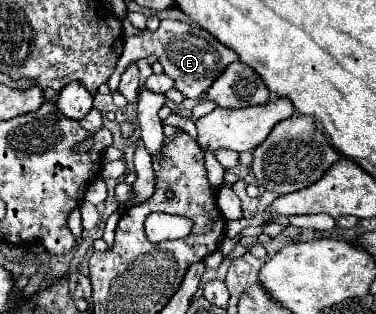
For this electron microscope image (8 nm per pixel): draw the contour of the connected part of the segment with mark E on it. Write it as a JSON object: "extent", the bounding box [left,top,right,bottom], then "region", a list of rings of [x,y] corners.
{"extent":[107,19,239,99],"region":[[[165,19],[165,21],[161,21],[159,29],[153,33],[145,29],[139,35],[125,37],[123,55],[117,61],[117,67],[115,67],[113,75],[109,77],[109,83],[107,83],[111,93],[115,93],[119,79],[121,79],[121,73],[131,65],[131,61],[135,63],[143,57],[149,57],[151,53],[155,53],[159,57],[159,63],[163,65],[165,73],[175,81],[175,89],[181,91],[189,99],[199,99],[215,83],[215,79],[225,71],[225,67],[239,59],[233,49],[229,49],[227,45],[217,41],[211,33],[207,33],[199,25],[189,25],[189,23]]]}

